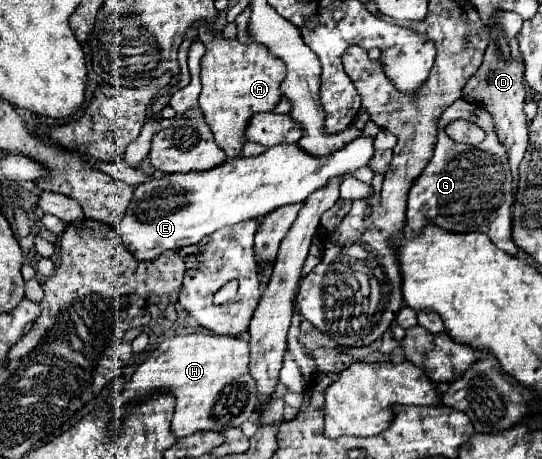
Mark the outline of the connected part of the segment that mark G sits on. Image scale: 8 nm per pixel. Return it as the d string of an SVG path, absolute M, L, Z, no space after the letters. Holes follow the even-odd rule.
M458 99L444 111L444 115L438 121L438 129L440 129L440 135L438 135L438 143L436 143L436 149L434 149L434 157L426 165L422 175L414 181L414 185L412 185L410 193L408 193L408 213L406 213L408 215L408 219L406 219L408 227L412 229L414 235L418 235L426 227L426 223L432 223L432 225L436 225L436 227L440 227L444 231L452 231L452 233L472 233L472 231L486 233L498 249L502 249L508 255L516 255L518 247L516 247L516 243L510 237L512 173L510 173L510 167L508 167L508 155L504 151L504 145L500 143L500 139L496 135L496 129L492 127L492 117L488 115L488 111L484 111L476 103L468 103L464 99ZM458 119L466 119L466 121L472 121L478 127L482 127L484 133L486 133L486 139L480 145L454 143L444 133L444 127L448 123L452 123L452 121L458 121Z

